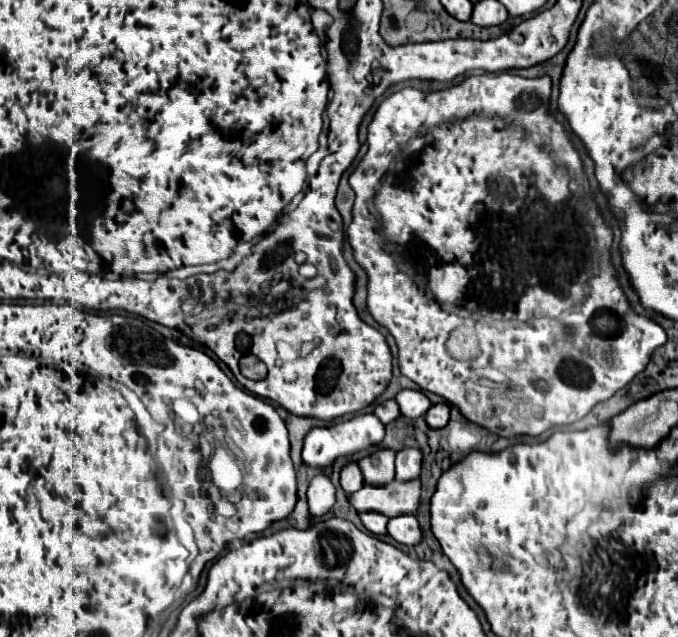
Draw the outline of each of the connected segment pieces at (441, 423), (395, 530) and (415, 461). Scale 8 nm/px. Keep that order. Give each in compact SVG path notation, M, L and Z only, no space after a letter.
M439 403L439 405L433 405L427 413L425 413L425 421L431 429L441 429L447 425L449 421L449 407L445 403Z
M399 515L387 523L387 533L401 545L417 545L421 541L421 529L415 515Z
M401 449L395 457L395 479L411 481L421 473L421 451L419 449Z

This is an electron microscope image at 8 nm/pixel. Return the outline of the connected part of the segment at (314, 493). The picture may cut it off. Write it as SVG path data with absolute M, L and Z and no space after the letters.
M327 475L313 477L313 481L307 489L307 501L309 501L309 513L313 517L321 517L321 515L329 513L329 509L335 503L335 487Z

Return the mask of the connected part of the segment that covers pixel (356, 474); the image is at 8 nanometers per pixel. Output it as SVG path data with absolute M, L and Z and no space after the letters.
M349 463L347 467L343 467L339 483L347 495L355 493L363 487L363 475L361 475L361 469L357 467L357 463Z

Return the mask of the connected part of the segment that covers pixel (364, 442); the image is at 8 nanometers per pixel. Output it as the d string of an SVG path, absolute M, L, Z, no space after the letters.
M373 413L359 415L359 417L353 417L353 419L343 421L343 423L339 423L339 425L311 429L311 431L307 433L307 437L305 437L301 457L303 457L303 463L309 465L309 467L327 467L327 465L331 465L337 457L363 451L363 449L367 449L367 447L371 447L371 445L379 445L379 443L383 441L383 435L385 435L385 427L383 427L383 423L381 423Z

